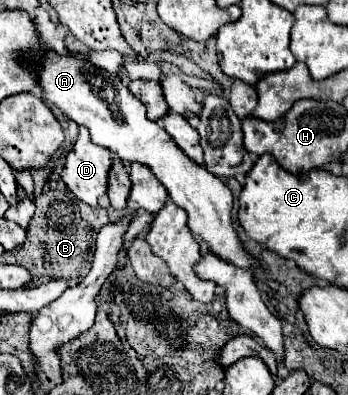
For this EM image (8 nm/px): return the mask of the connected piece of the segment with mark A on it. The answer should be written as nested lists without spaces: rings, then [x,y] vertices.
[[[53,50],[37,54],[41,54],[43,64],[43,70],[39,72],[39,84],[45,92],[45,100],[49,106],[57,106],[67,118],[75,120],[81,126],[87,126],[93,142],[115,152],[121,160],[147,164],[157,180],[167,188],[173,202],[187,210],[187,226],[193,234],[199,234],[199,238],[209,246],[211,252],[241,268],[259,266],[259,262],[243,250],[231,226],[231,190],[217,176],[209,174],[201,164],[185,158],[173,138],[169,138],[169,134],[161,130],[159,122],[145,118],[145,106],[127,90],[127,86],[115,74],[97,68],[89,60],[77,60],[71,54],[59,56]]]

